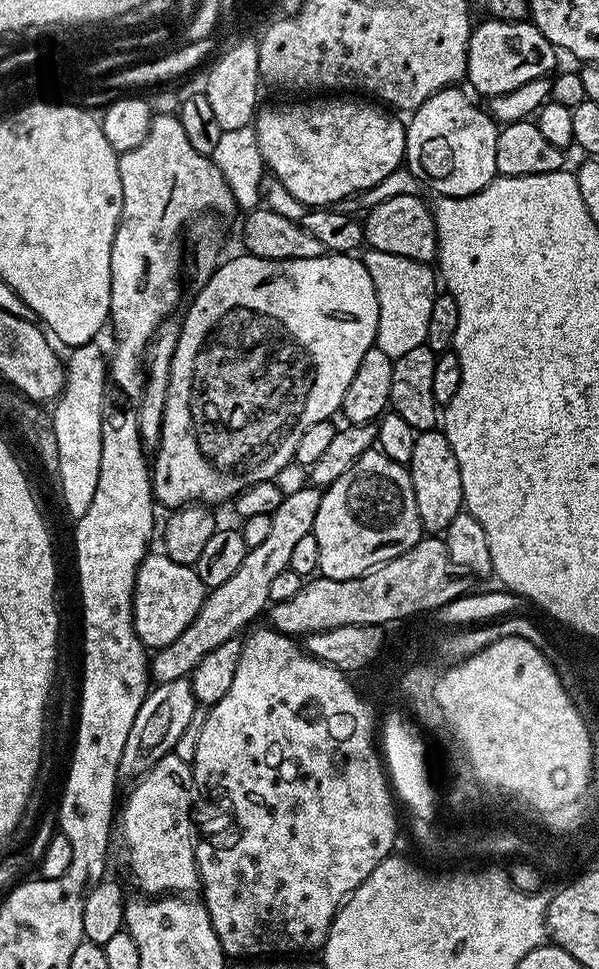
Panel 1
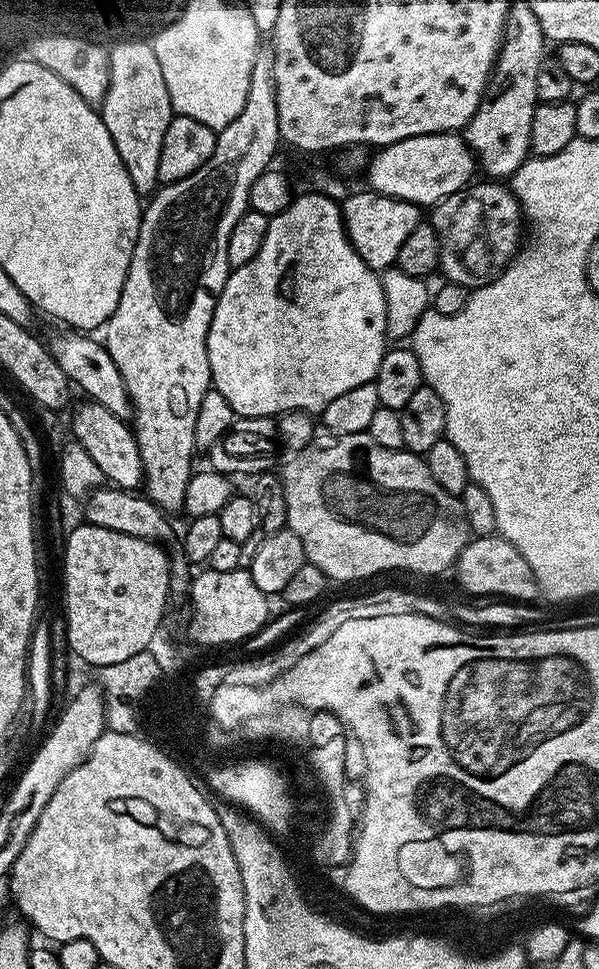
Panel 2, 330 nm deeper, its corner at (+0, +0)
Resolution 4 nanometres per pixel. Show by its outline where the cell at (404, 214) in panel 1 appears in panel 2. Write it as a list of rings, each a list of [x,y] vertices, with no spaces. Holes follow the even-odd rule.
[[[473,182],[464,188],[461,192],[450,194],[446,199],[441,200],[439,204],[431,209],[432,216],[430,216],[430,223],[434,226],[434,230],[438,234],[438,242],[440,243],[440,267],[439,271],[444,272],[443,279],[450,284],[460,284],[463,288],[475,290],[484,284],[489,284],[495,276],[499,276],[513,260],[516,259],[518,253],[522,248],[522,240],[520,244],[520,227],[525,227],[526,221],[520,211],[520,202],[517,200],[516,195],[512,193],[511,187],[504,182],[484,182],[488,184],[479,184]]]

